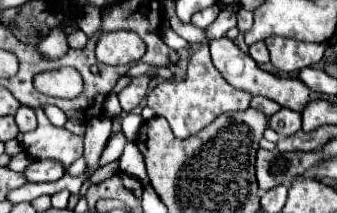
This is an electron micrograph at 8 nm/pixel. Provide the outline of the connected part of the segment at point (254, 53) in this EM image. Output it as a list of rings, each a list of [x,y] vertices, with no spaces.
[[[259,41],[249,47],[249,55],[253,57],[253,61],[257,61],[259,65],[269,63],[269,53],[265,47],[264,41]]]

